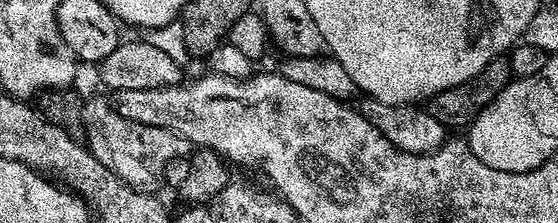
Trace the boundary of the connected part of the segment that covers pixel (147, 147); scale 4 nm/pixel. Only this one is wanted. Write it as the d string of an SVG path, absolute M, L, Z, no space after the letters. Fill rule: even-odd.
M104 96L87 97L84 100L84 131L86 147L122 182L140 192L159 193L164 184L166 162L170 158L181 155L186 148L185 141L176 132L158 126L146 126L142 122L134 122L126 118L111 99Z

